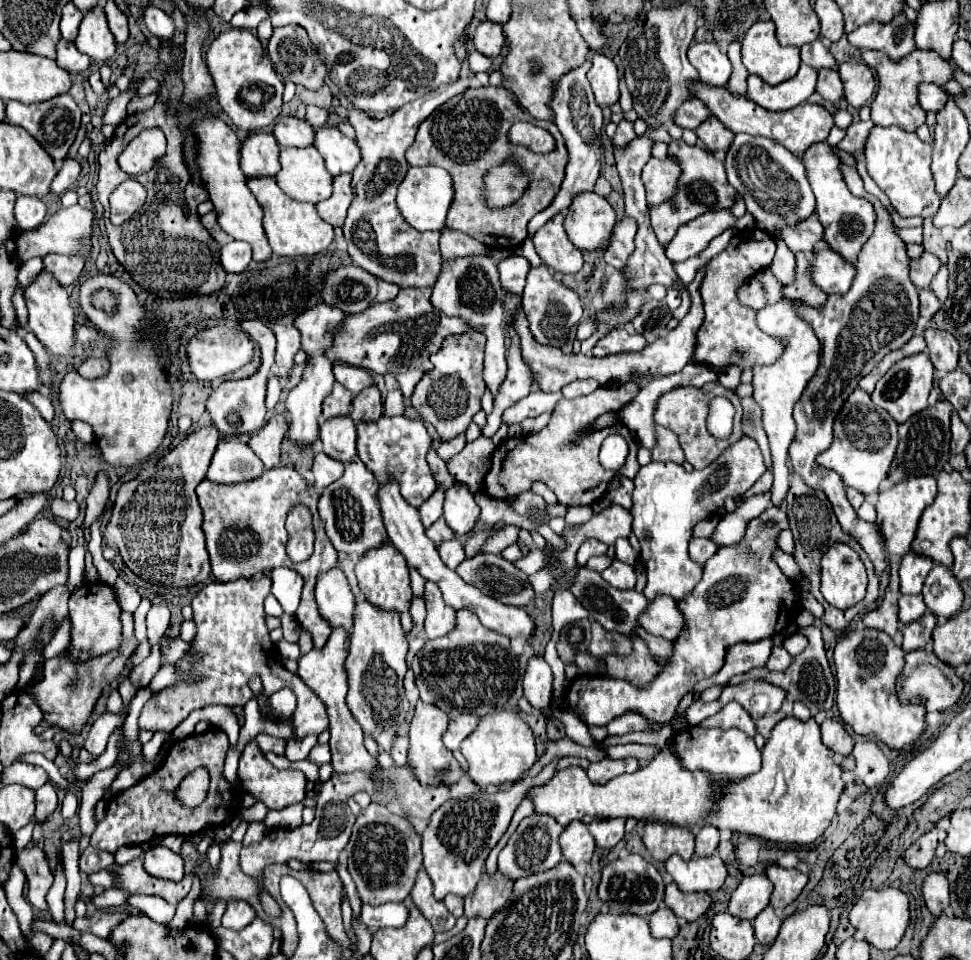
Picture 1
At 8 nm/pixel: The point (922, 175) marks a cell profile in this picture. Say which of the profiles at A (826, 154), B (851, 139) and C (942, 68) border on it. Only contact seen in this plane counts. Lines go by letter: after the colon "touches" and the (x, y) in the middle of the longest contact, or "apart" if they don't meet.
A: apart
B: touches (867, 137)
C: touches (895, 125)

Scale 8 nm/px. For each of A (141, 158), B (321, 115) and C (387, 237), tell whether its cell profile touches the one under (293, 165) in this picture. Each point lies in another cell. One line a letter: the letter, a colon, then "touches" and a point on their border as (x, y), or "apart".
A: apart
B: apart
C: apart

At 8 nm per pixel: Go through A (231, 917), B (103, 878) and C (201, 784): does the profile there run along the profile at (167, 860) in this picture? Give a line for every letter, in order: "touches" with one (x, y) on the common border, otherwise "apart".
A: apart
B: apart
C: apart

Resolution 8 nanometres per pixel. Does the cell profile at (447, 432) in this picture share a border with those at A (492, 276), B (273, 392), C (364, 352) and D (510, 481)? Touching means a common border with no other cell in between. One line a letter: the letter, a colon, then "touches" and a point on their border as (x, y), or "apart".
A: touches (483, 358)
B: apart
C: touches (452, 335)
D: apart

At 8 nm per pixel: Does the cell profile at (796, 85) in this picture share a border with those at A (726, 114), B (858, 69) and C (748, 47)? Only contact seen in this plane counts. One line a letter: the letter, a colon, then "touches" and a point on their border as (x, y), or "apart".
A: touches (770, 109)
B: apart
C: touches (778, 83)

